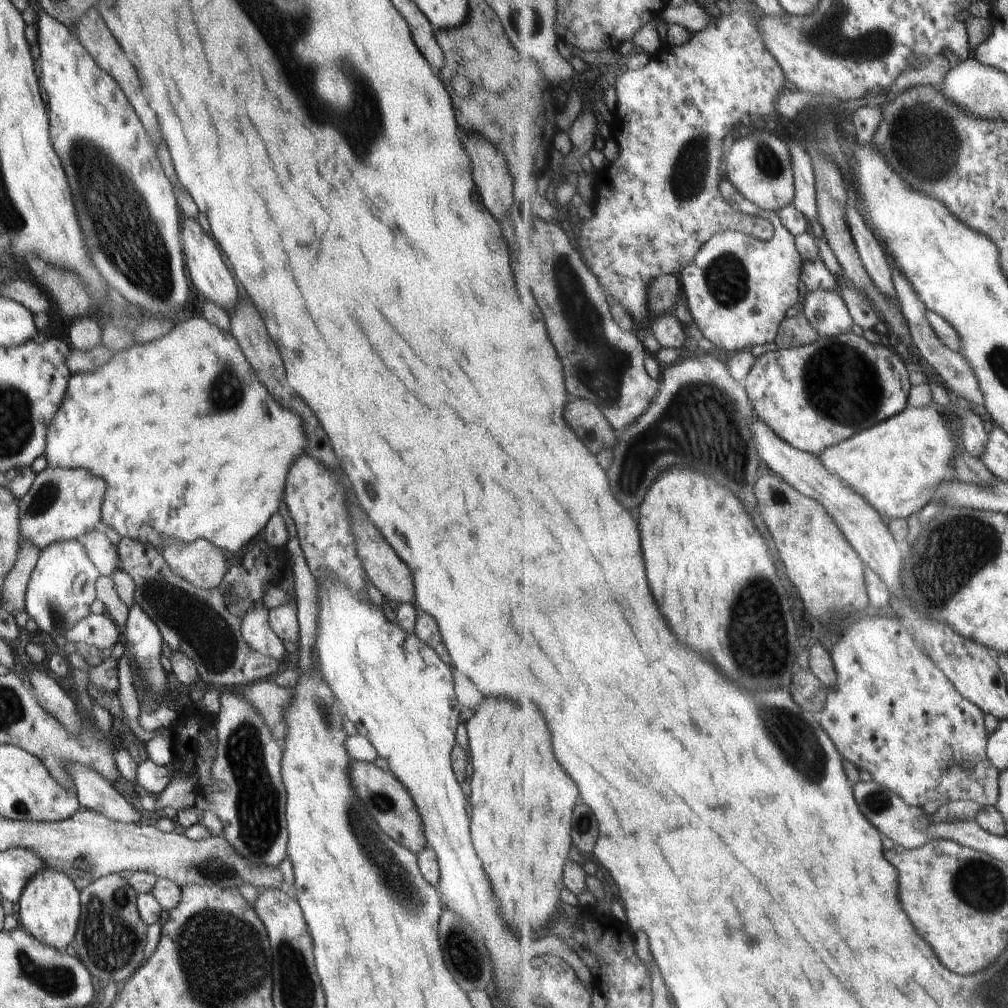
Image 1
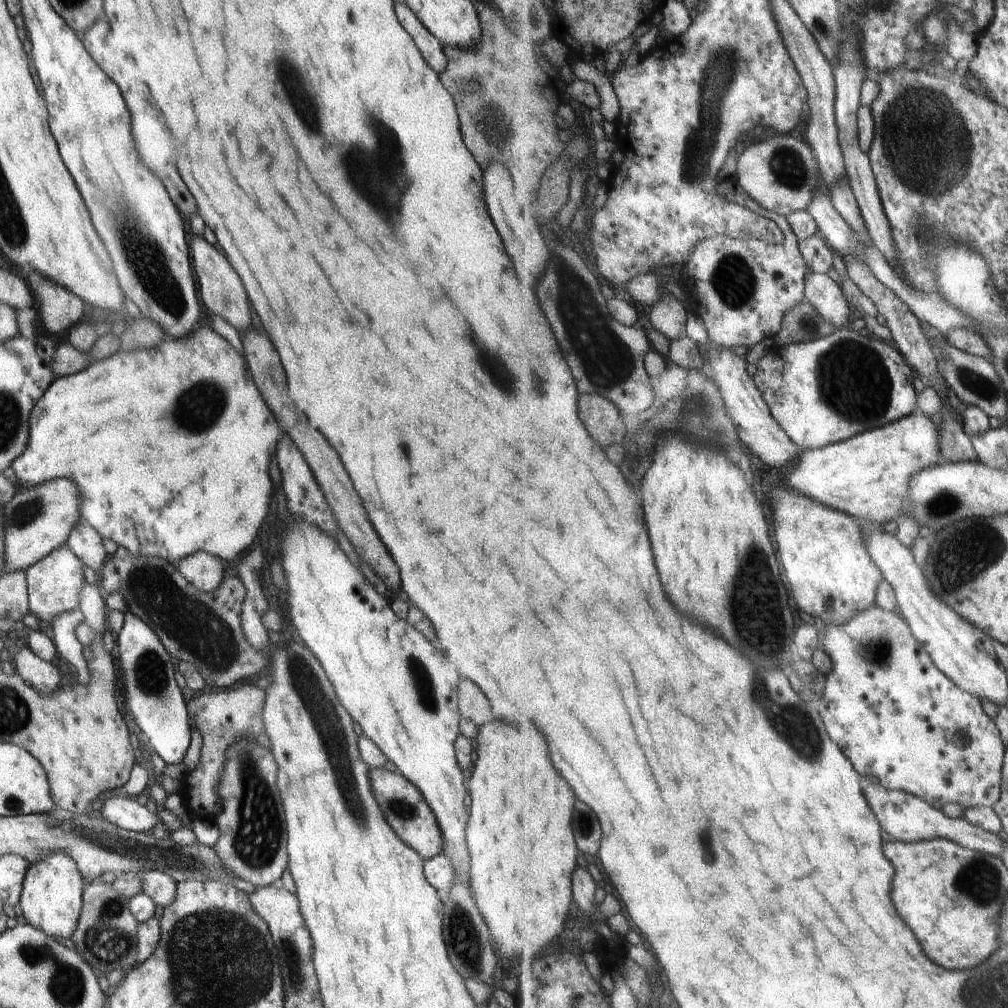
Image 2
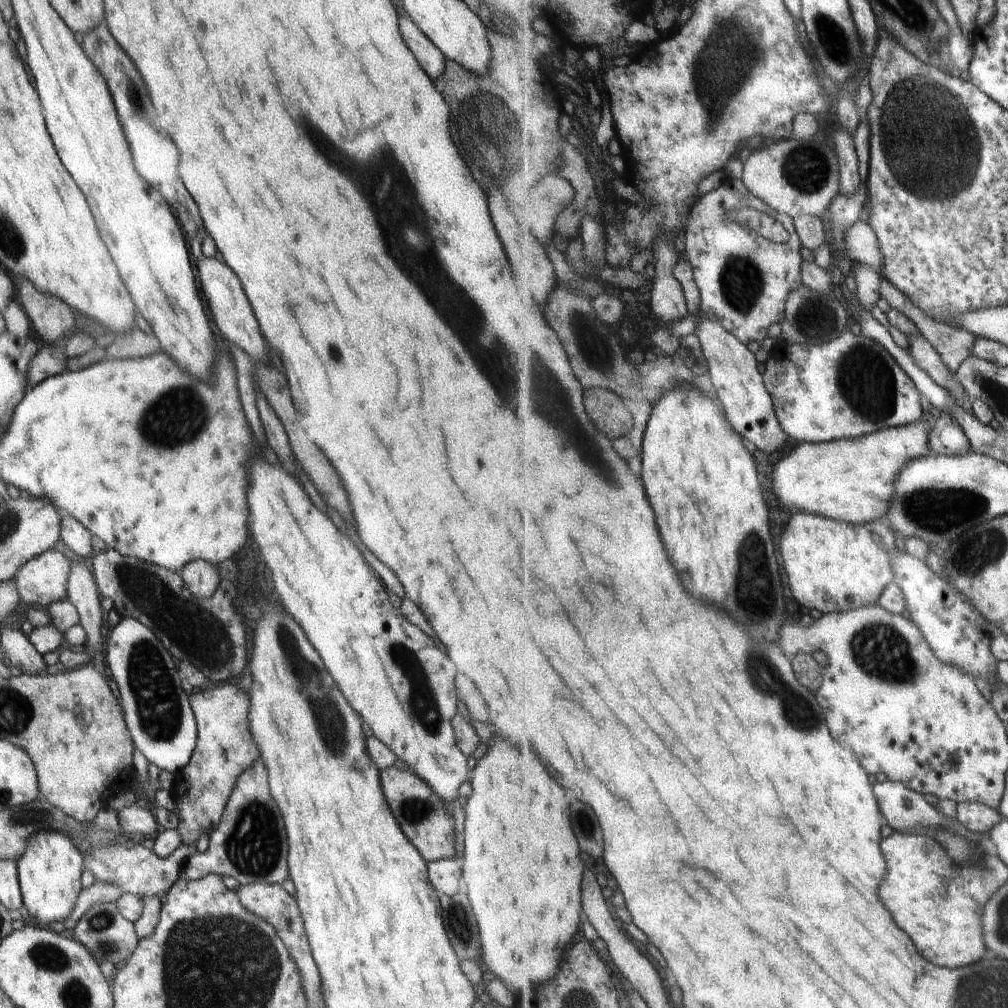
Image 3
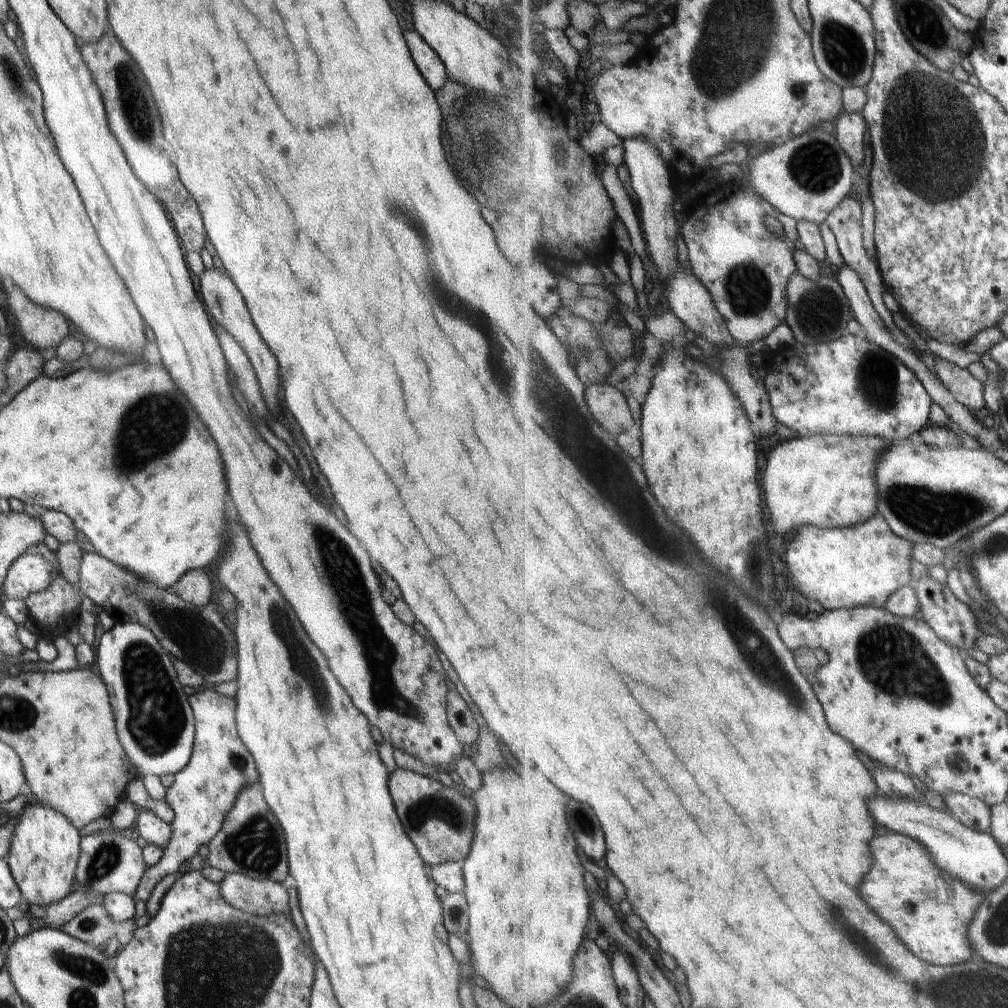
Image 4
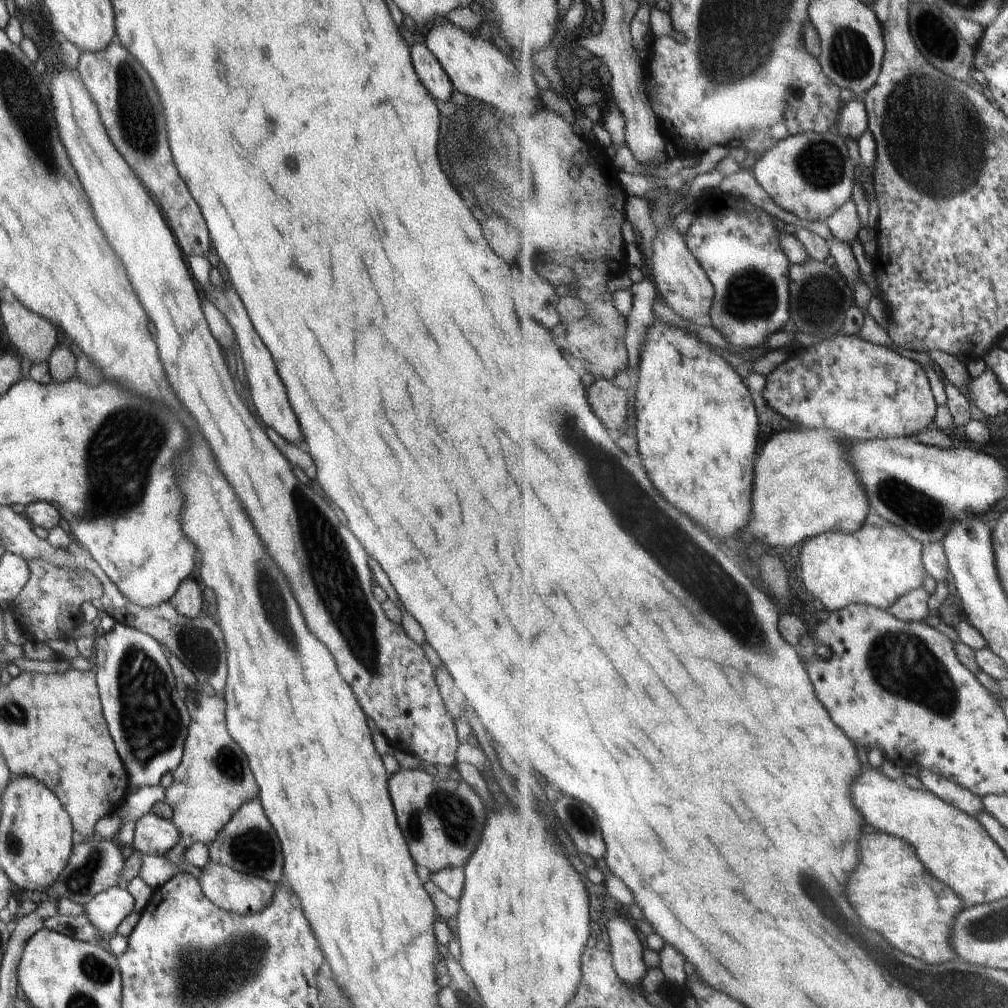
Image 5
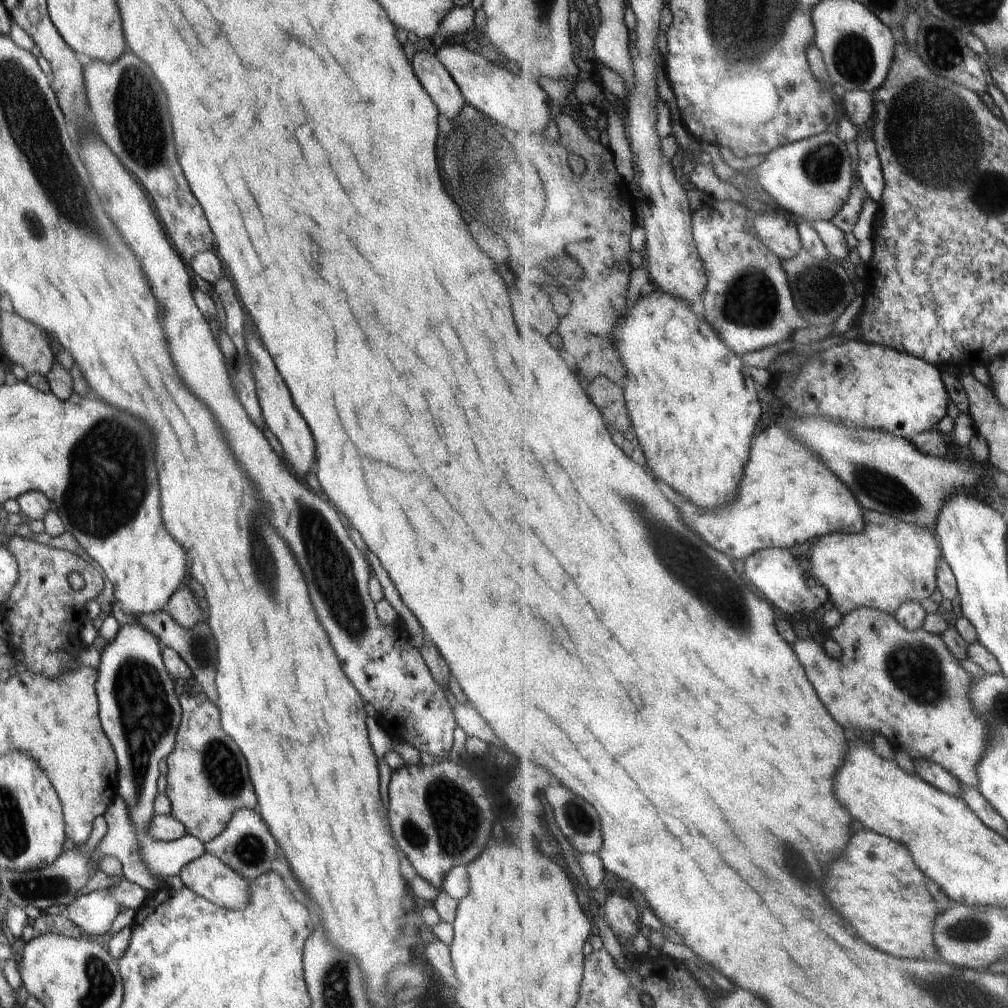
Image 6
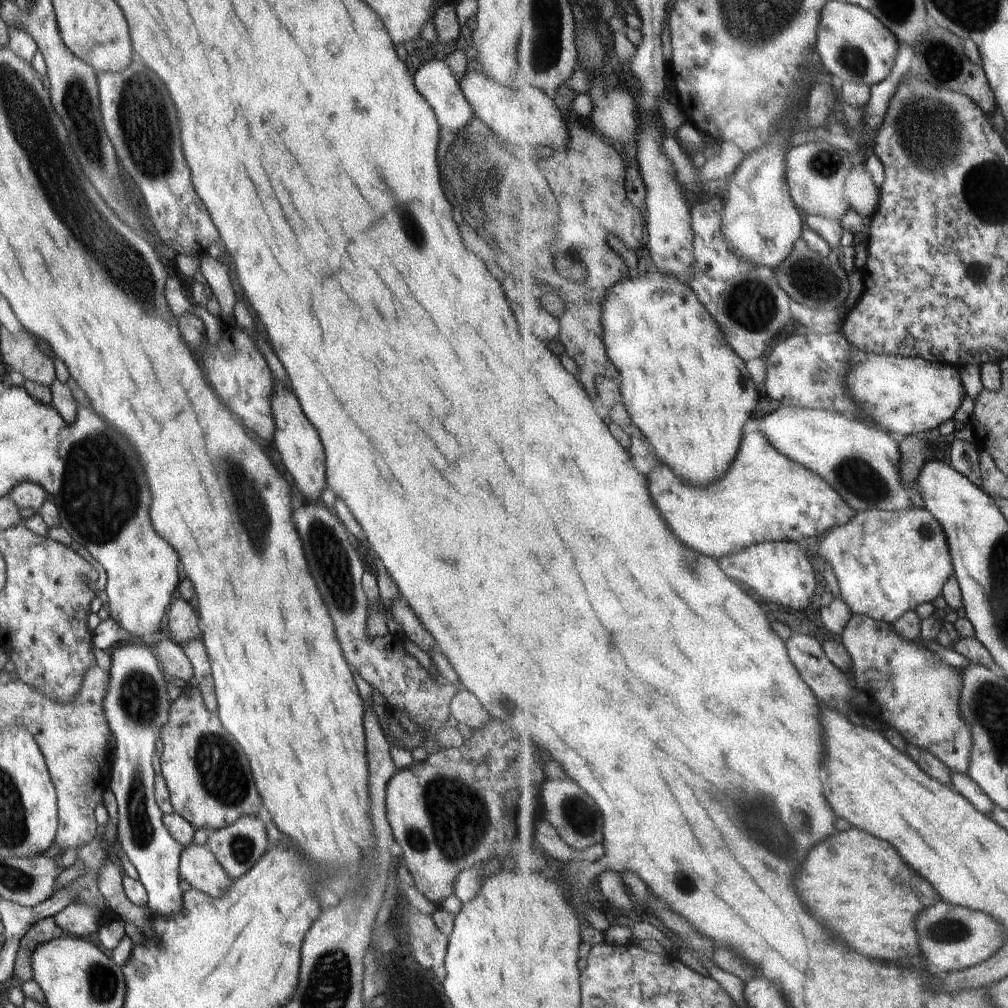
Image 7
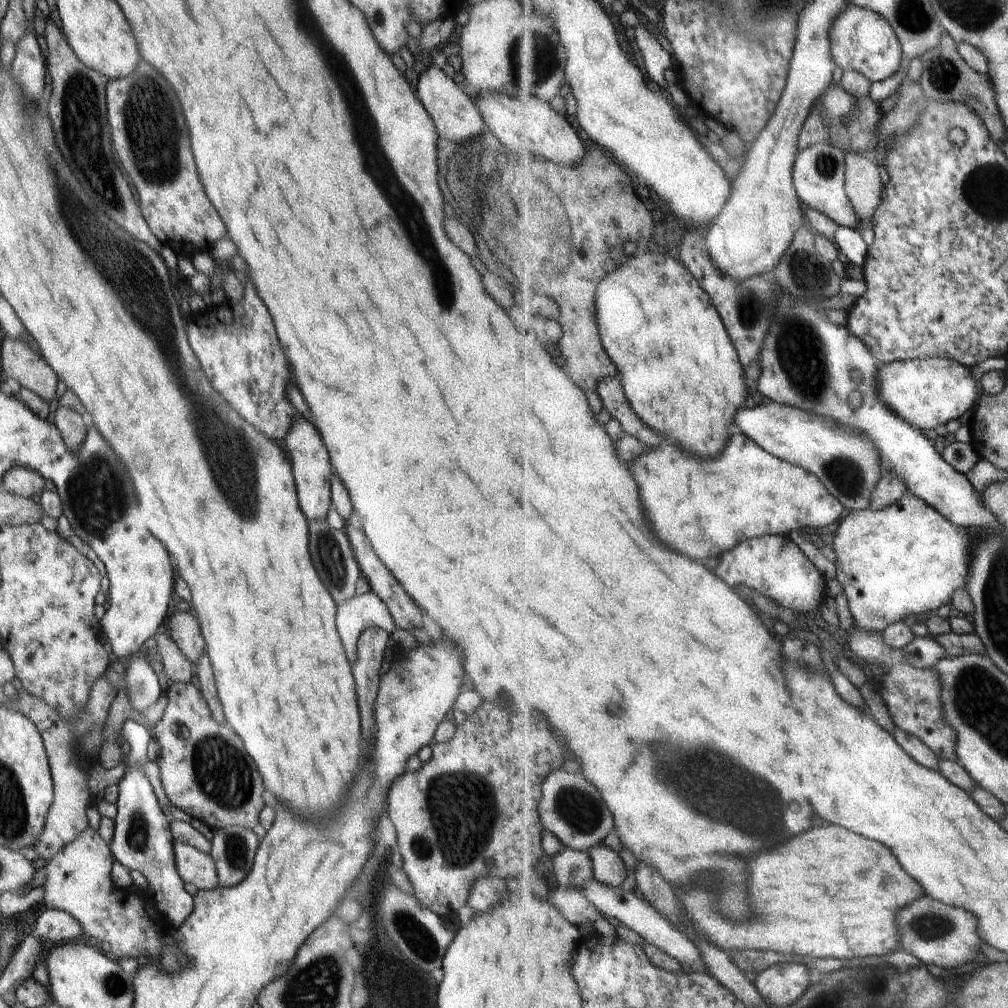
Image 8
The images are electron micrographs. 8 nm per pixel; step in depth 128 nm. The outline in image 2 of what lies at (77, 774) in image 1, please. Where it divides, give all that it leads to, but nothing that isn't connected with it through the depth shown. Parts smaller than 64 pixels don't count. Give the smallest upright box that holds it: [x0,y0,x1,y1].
[97,791,160,832]

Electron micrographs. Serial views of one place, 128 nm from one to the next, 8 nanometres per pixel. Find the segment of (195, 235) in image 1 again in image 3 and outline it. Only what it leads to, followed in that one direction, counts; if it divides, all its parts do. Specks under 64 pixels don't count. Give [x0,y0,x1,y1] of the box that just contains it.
[197,254,268,362]

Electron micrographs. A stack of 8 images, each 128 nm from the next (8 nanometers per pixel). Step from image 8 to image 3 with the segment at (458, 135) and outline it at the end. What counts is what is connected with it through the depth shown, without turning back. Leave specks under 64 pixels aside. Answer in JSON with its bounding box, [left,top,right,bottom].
[398,14,445,81]

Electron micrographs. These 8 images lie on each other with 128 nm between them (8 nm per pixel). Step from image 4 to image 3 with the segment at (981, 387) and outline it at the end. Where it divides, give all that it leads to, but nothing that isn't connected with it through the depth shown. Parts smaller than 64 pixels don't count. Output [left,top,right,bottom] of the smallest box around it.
[909,334,972,400]

